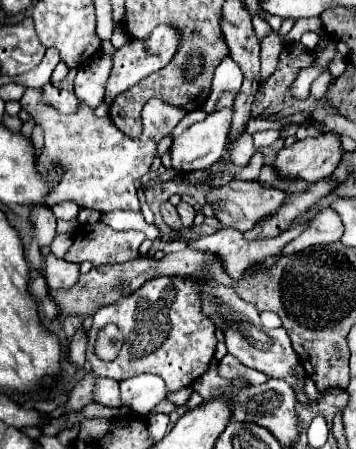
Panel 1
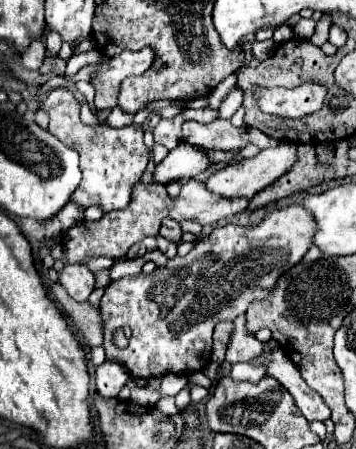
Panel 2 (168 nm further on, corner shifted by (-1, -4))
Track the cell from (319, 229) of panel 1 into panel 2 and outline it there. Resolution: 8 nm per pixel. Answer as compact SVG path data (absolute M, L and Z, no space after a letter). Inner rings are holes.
M300 205L274 209L264 217L264 221L256 227L240 227L240 225L226 225L220 229L212 229L202 241L198 241L192 251L184 257L174 257L168 265L158 267L154 273L138 273L132 277L122 277L112 281L104 297L100 301L102 313L102 331L104 331L104 351L108 361L118 361L126 367L132 377L152 379L164 377L168 373L190 375L202 371L206 363L210 363L212 353L212 333L216 323L220 321L234 321L238 315L246 313L246 307L254 299L264 299L276 285L278 277L296 265L312 245L314 237L314 217L306 213ZM118 327L130 327L132 337L126 349L118 349L112 343L112 331Z

